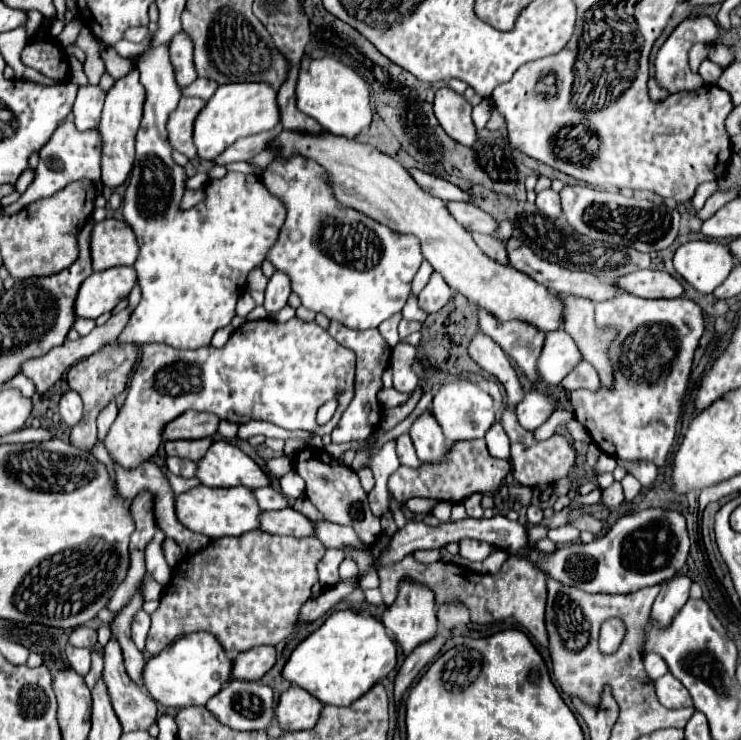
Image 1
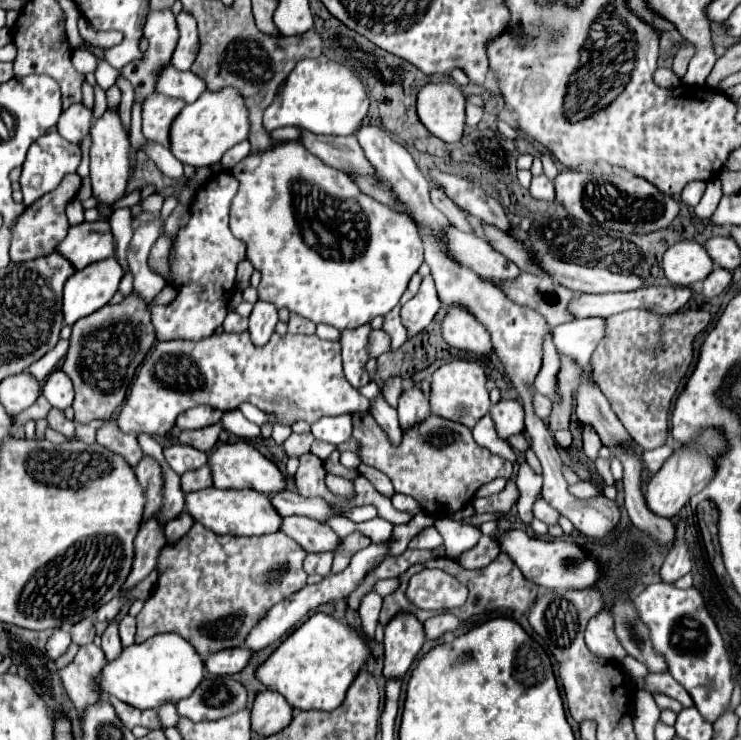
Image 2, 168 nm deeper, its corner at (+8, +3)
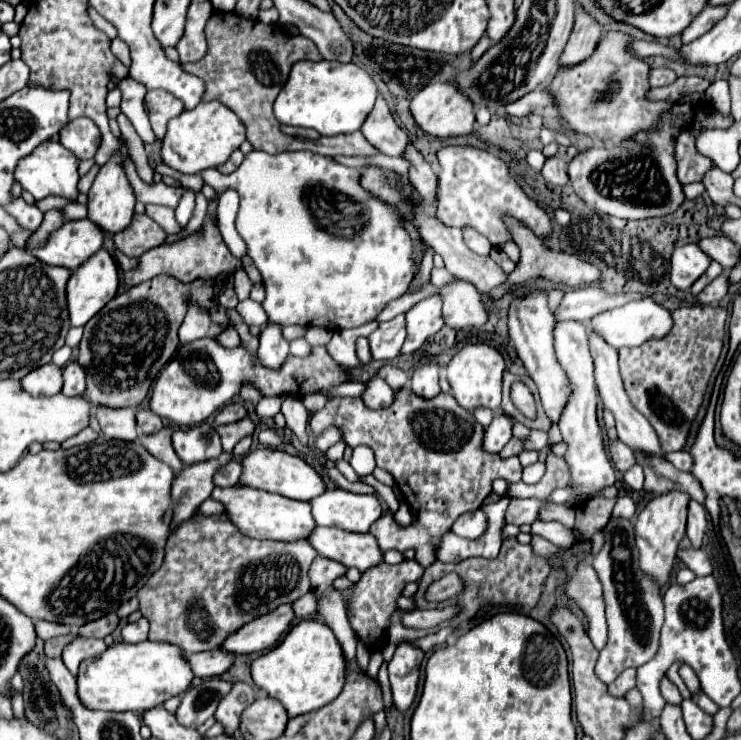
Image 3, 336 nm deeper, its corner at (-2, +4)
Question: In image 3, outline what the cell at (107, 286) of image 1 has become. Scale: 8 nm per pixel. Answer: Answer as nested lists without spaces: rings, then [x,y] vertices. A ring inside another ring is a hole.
[[[98,250],[88,258],[88,262],[82,262],[76,270],[72,270],[70,280],[66,284],[70,324],[84,326],[96,312],[100,312],[116,296],[116,290],[118,290],[118,266],[106,250]]]

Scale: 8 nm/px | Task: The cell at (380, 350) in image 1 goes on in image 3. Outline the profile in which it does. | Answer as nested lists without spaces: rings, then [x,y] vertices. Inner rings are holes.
[[[330,428],[330,430],[324,430],[318,438],[316,438],[316,442],[314,442],[314,448],[316,450],[320,450],[320,452],[326,452],[332,444],[336,444],[340,440],[340,432],[336,430],[336,428]]]

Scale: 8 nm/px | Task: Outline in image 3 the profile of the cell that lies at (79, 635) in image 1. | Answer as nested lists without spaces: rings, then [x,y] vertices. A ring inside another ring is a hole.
[[[112,612],[112,614],[106,614],[104,618],[98,618],[94,622],[88,622],[84,626],[80,626],[78,634],[86,636],[86,638],[104,638],[104,636],[112,634],[118,624],[120,624],[120,618],[118,618],[116,612]]]

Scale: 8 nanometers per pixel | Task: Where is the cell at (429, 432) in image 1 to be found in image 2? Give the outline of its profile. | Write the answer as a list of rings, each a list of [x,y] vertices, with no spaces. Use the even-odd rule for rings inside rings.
[[[416,387],[406,389],[398,403],[398,417],[400,417],[400,427],[404,431],[410,431],[412,427],[424,423],[430,417],[428,397]]]

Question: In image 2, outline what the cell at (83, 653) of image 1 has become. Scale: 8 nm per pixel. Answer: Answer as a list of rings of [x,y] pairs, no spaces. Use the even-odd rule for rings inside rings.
[[[56,629],[56,631],[52,633],[52,637],[48,639],[48,655],[50,655],[52,659],[62,657],[62,655],[68,651],[70,643],[72,643],[70,635],[68,635],[66,631],[62,631],[62,629]]]

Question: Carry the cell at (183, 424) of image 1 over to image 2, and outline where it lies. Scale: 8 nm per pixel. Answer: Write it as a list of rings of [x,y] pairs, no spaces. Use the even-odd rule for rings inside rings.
[[[200,405],[200,407],[180,413],[176,419],[176,427],[178,429],[202,429],[202,427],[218,423],[220,417],[222,417],[222,411],[212,409],[208,405]]]

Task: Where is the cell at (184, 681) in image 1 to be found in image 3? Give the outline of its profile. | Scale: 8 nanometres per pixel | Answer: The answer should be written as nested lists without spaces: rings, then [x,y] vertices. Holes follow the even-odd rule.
[[[140,642],[140,644],[114,644],[108,646],[102,654],[86,658],[80,664],[76,684],[78,698],[82,706],[90,710],[106,712],[146,712],[156,706],[162,706],[168,698],[178,696],[190,688],[192,672],[188,670],[184,656],[176,646],[164,642]]]

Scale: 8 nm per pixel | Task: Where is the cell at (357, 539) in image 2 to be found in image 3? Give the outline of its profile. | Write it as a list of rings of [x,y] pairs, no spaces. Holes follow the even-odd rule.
[[[400,388],[394,394],[394,402],[384,410],[370,410],[364,406],[362,398],[332,398],[326,402],[322,410],[318,410],[310,418],[310,430],[320,434],[328,426],[336,426],[342,432],[344,442],[354,448],[358,444],[366,444],[374,450],[376,464],[384,470],[388,470],[406,504],[412,508],[412,524],[408,528],[400,528],[393,520],[390,513],[384,513],[372,525],[372,534],[376,536],[380,550],[398,550],[404,552],[408,548],[416,550],[416,562],[428,568],[432,562],[436,562],[436,550],[440,546],[440,538],[450,530],[452,522],[464,514],[472,512],[482,506],[484,498],[492,492],[492,482],[496,478],[504,478],[506,482],[520,482],[522,478],[522,464],[518,456],[511,456],[506,459],[500,458],[498,454],[488,454],[482,450],[482,438],[484,438],[484,426],[478,424],[468,410],[464,410],[452,394],[438,394],[436,398],[422,398],[416,396],[410,388]]]

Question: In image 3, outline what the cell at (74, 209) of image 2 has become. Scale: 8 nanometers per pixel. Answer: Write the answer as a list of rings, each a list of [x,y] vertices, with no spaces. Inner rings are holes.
[[[48,140],[40,144],[36,150],[32,150],[32,154],[28,154],[18,162],[14,172],[14,180],[22,186],[22,190],[30,192],[36,200],[42,200],[48,196],[66,196],[74,200],[78,194],[78,188],[76,188],[78,178],[80,178],[78,160],[72,158],[72,154],[68,154],[68,150],[64,150],[64,146],[60,146],[56,140]]]

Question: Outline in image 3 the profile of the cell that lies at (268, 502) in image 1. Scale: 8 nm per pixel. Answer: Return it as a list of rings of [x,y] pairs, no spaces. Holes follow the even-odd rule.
[[[326,490],[310,504],[318,526],[334,526],[348,532],[370,532],[370,526],[382,516],[382,504],[372,494],[360,496],[346,490]]]

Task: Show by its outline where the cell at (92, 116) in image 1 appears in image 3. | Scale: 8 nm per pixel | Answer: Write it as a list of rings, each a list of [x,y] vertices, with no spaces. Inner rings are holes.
[[[76,118],[60,130],[58,142],[78,160],[94,158],[100,146],[100,130],[96,130],[96,124],[90,118]]]

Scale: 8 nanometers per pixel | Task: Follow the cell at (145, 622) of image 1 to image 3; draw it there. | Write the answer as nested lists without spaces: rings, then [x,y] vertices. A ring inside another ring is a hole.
[[[140,618],[134,624],[126,624],[122,628],[122,640],[124,642],[132,642],[132,644],[144,642],[144,640],[148,640],[148,628],[150,626],[148,626],[148,620],[146,618]]]

